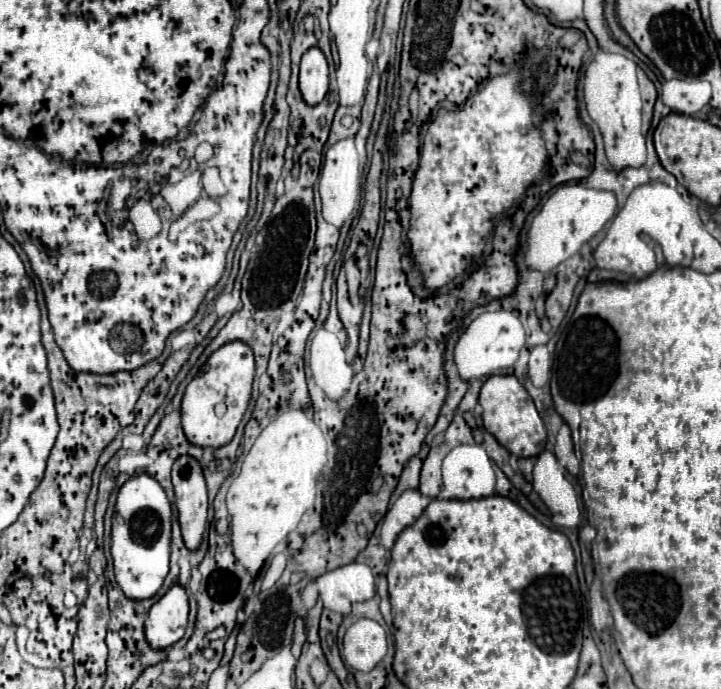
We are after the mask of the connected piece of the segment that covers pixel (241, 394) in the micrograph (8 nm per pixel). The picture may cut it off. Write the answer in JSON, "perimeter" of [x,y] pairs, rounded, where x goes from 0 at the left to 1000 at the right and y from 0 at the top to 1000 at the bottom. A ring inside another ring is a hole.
{"perimeter":[[[336,495],[311,498],[288,518],[277,541],[261,556],[252,579],[252,623],[261,640],[277,649],[297,652],[322,640],[327,620],[333,617],[338,597],[347,585],[352,541],[355,541],[352,512]],[[302,591],[311,591],[311,599],[305,599]]]}

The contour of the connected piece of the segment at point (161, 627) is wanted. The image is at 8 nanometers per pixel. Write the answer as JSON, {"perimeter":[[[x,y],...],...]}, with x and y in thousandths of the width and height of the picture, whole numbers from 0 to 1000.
{"perimeter":[[[241,846],[230,864],[211,878],[202,898],[202,925],[214,942],[230,942],[233,936],[255,925],[261,904],[261,864],[250,846]]]}

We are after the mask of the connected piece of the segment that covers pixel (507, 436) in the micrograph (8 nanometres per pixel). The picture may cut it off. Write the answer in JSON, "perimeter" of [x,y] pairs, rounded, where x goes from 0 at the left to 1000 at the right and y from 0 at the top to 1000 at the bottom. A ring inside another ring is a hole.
{"perimeter":[[[685,544],[666,565],[666,588],[671,594],[669,608],[677,628],[716,663],[743,663],[757,646],[757,620],[741,591],[738,576],[713,544]]]}

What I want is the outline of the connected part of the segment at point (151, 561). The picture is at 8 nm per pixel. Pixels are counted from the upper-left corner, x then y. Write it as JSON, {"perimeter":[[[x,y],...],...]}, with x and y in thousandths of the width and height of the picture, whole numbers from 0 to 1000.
{"perimeter":[[[202,689],[180,692],[164,713],[161,747],[155,753],[155,814],[161,843],[175,866],[189,872],[216,864],[233,835],[236,814],[236,727],[222,701]]]}

